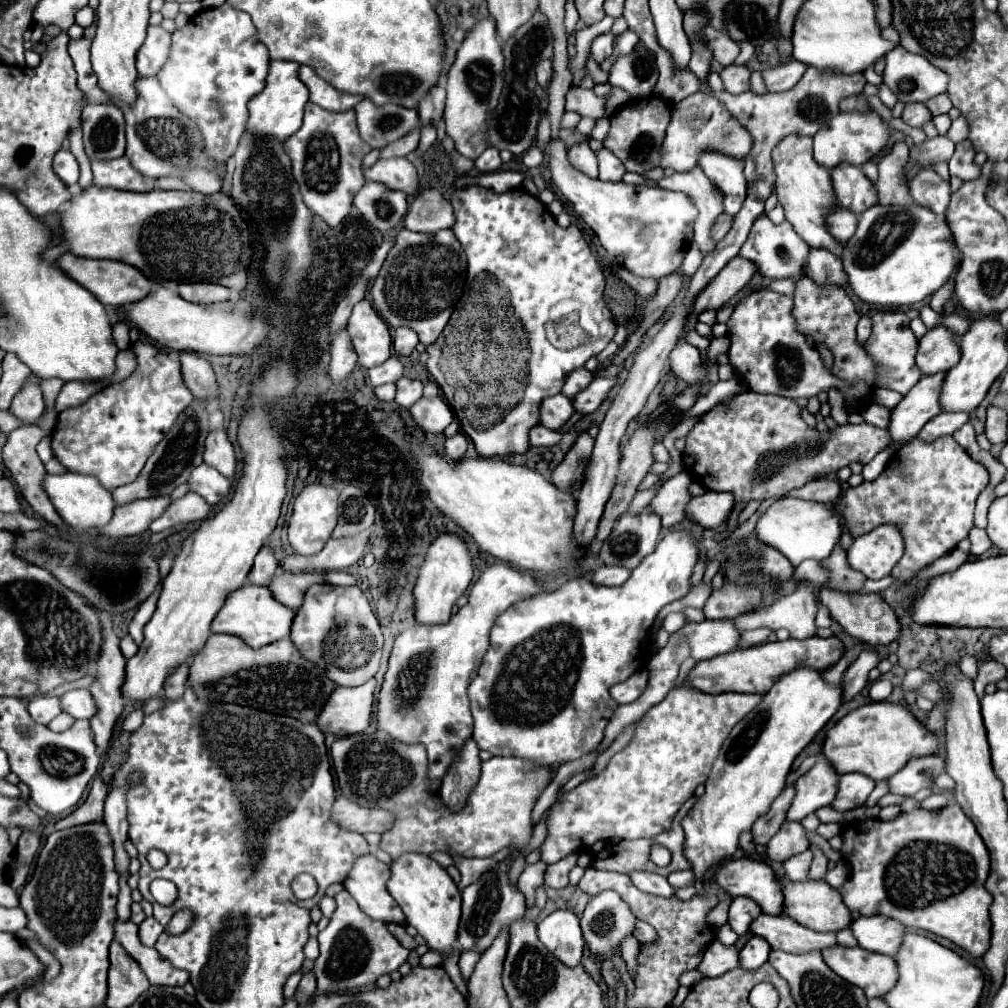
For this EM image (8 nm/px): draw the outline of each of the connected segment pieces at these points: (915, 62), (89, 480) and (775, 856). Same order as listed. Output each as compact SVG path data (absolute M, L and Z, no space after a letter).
M900 45L886 53L884 83L904 103L936 97L946 91L948 81L950 77L944 71L936 69L922 55L914 55Z
M70 471L64 475L46 475L44 489L46 489L50 501L54 503L58 515L64 519L64 523L68 523L70 527L74 527L78 531L104 527L112 519L112 511L114 511L116 503L112 499L112 493L106 491L98 483L96 477L78 475L78 473L70 473Z
M786 821L766 845L766 857L774 863L784 863L792 855L806 851L806 831L802 823Z

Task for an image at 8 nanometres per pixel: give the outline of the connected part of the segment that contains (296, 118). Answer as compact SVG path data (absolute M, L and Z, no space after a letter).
M270 61L270 71L266 77L264 91L254 95L254 99L250 99L248 103L250 109L250 119L246 125L248 131L260 135L272 135L284 141L286 137L290 137L294 131L300 129L304 105L308 101L308 87L298 79L298 67L300 63L294 61Z

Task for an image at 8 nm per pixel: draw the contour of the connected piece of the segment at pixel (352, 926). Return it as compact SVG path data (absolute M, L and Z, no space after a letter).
M340 891L336 897L336 911L330 917L330 923L324 931L318 933L320 941L320 957L316 959L314 973L318 979L318 991L350 991L356 987L364 987L368 983L376 983L376 979L384 973L392 973L398 969L406 957L408 949L404 949L388 931L386 923L370 919L354 901L348 891Z

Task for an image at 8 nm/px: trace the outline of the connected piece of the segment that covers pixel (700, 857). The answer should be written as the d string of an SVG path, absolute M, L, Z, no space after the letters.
M796 667L772 685L762 703L750 711L728 735L706 779L706 793L684 817L684 855L700 879L712 865L730 859L738 847L738 835L764 815L784 789L786 775L796 755L814 739L842 705L842 687L824 681L824 671Z

